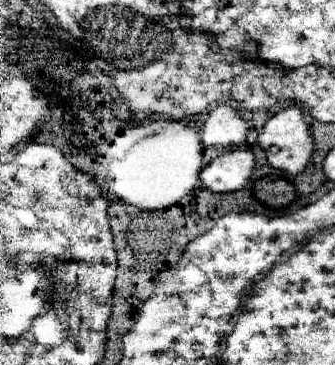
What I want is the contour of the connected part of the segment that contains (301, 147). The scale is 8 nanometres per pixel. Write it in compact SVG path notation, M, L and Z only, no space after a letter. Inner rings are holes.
M288 106L284 110L280 110L278 114L274 114L258 132L258 146L264 150L270 166L282 170L286 176L300 174L306 168L306 164L310 162L310 156L314 150L314 140L312 140L310 128L308 128L300 108Z

